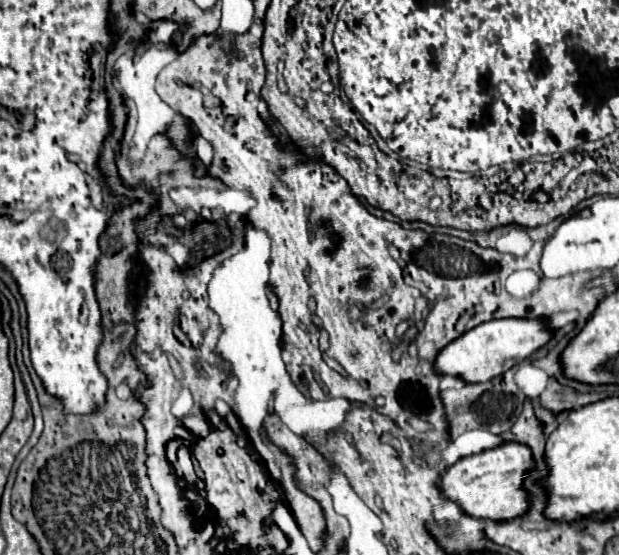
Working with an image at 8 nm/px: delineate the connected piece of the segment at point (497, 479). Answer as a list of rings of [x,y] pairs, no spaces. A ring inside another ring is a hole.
[[[504,442],[492,450],[484,450],[456,464],[448,466],[440,478],[440,494],[446,500],[456,502],[468,516],[484,520],[510,520],[522,516],[528,510],[528,496],[522,488],[524,472],[534,466],[528,446],[518,442]]]

